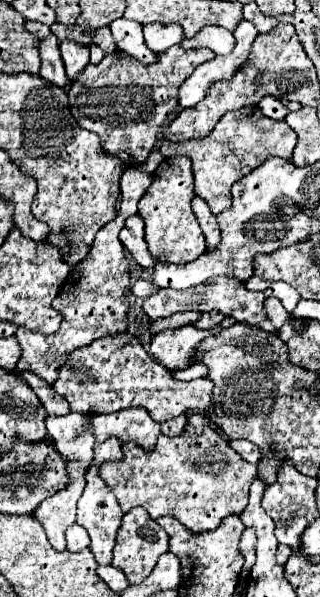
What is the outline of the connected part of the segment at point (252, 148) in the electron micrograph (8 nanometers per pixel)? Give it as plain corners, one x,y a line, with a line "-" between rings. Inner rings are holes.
242,107
238,111
228,111
220,117
210,135
202,139
186,139
186,141
164,141
160,145
160,153
164,157
170,155
186,155
192,161
194,171
194,191
202,197
210,211
218,215
220,211
232,205
230,189
234,181
240,181
244,175
252,173
268,155
276,155
282,159
292,159
292,151
296,147
296,135
286,123
278,123
274,119
266,119
258,107

